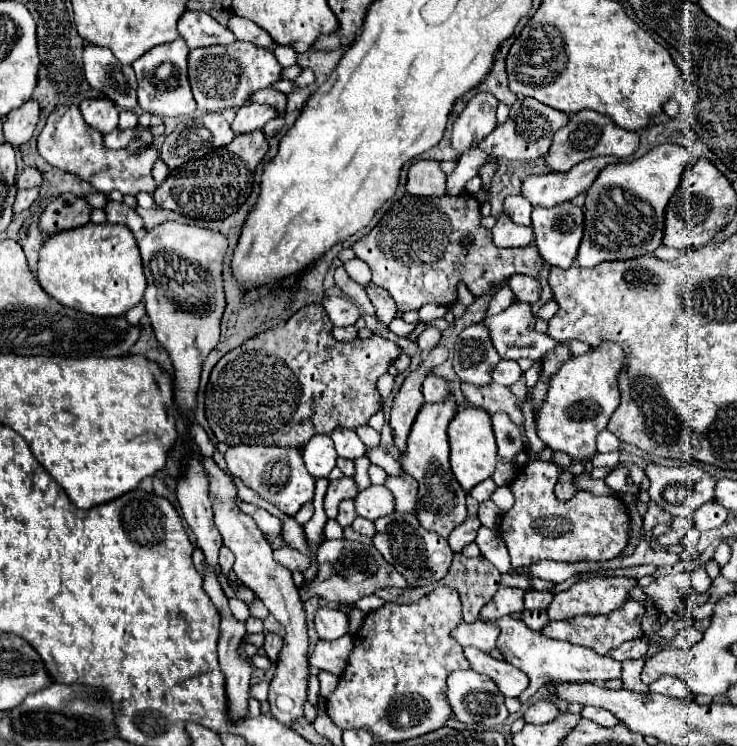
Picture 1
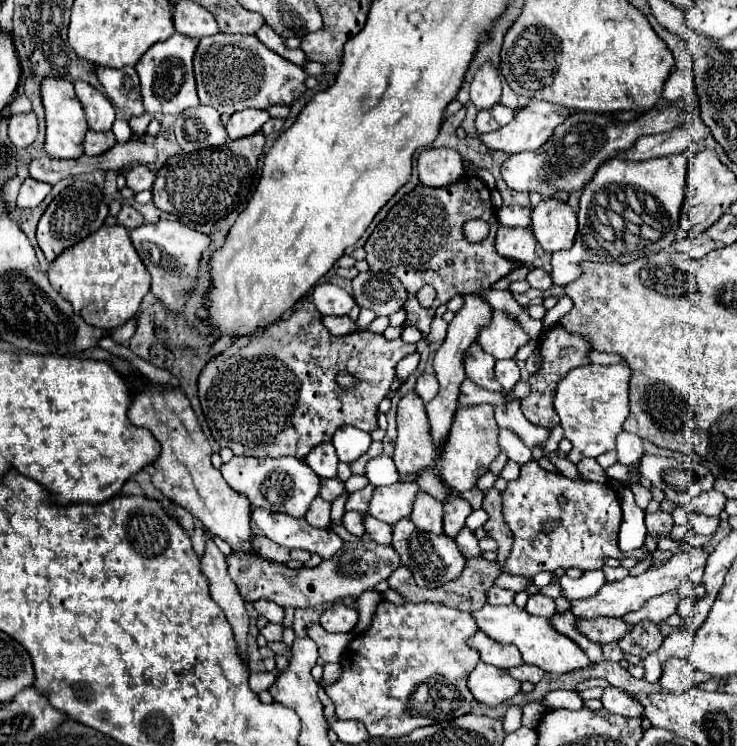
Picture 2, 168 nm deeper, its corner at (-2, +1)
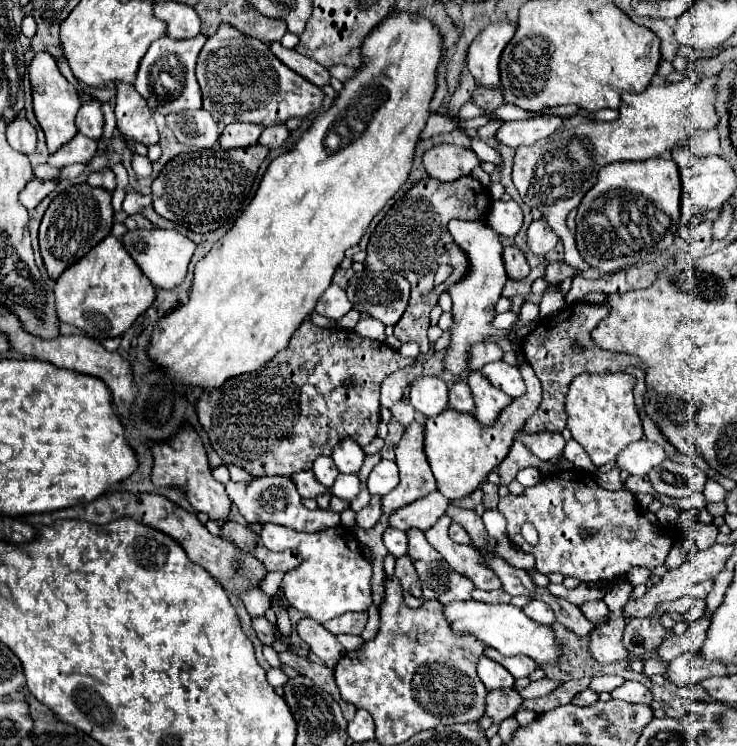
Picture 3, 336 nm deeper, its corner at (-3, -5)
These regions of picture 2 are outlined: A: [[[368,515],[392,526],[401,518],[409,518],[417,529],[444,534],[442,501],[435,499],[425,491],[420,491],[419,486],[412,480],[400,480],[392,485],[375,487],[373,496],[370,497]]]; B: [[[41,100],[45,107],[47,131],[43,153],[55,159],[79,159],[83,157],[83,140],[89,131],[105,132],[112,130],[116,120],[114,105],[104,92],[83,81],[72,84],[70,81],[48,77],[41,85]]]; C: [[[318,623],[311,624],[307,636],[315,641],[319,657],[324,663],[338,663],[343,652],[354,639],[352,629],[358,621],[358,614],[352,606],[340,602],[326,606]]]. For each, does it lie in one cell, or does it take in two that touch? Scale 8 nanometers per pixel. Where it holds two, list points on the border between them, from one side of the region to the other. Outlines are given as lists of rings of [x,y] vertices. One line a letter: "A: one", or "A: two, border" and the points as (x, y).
A: two, border (419, 489), (413, 497), (409, 517)
B: two, border (74, 84), (73, 90), (85, 111), (86, 122), (90, 129)
C: two, border (319, 622), (329, 632), (348, 631), (350, 633)

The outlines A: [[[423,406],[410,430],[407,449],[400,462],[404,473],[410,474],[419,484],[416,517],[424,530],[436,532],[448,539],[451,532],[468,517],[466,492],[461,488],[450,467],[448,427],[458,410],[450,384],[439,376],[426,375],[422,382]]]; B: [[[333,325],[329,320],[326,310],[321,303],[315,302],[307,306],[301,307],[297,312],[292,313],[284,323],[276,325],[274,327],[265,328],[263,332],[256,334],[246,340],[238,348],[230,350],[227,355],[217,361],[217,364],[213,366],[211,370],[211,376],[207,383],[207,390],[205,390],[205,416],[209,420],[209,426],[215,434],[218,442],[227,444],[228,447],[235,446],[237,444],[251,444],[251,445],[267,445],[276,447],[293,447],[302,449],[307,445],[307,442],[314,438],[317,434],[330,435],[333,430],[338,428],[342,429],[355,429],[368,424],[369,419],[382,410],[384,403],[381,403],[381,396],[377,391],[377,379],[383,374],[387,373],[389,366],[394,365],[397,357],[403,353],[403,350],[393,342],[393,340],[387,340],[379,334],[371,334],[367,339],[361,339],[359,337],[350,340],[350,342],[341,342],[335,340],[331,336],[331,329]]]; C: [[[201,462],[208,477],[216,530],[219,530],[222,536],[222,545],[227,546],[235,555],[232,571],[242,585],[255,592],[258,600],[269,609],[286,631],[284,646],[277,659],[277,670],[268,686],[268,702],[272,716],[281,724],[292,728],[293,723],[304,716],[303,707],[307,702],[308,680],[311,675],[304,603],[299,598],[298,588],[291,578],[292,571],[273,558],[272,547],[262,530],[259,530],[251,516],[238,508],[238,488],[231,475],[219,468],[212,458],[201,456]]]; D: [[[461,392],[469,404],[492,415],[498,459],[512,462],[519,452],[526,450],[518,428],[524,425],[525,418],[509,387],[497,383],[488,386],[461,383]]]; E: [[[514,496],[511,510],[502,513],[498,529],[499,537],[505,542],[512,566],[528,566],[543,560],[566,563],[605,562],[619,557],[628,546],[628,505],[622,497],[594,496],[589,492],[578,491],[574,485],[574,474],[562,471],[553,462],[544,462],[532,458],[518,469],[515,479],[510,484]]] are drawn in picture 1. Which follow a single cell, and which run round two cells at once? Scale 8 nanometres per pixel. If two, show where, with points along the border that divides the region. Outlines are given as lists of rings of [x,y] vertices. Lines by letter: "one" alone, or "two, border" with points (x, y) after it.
A: two, border (451, 393), (440, 401), (424, 402)
B: one
C: one
D: two, border (492, 415), (495, 412), (503, 412), (518, 426)
E: two, border (562, 471), (554, 484), (554, 495), (560, 501), (567, 501), (578, 491)

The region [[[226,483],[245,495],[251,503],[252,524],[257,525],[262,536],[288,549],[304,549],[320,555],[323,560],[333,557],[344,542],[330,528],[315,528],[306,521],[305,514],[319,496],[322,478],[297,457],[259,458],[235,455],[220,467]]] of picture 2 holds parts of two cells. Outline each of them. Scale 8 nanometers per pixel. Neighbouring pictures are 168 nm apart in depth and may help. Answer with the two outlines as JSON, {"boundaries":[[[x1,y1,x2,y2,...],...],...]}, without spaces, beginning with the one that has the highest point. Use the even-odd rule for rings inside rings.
{"boundaries":[[[235,455,229,463,220,467,226,483,245,495,252,508,265,509,271,513,285,513,291,517,305,518,311,503,319,496,322,478,297,457,259,458]],[[252,508,252,524,257,525,262,536,288,549,304,549,320,555,323,560,333,557,344,542,330,528,315,528,303,517,291,517,285,513,271,513]]]}

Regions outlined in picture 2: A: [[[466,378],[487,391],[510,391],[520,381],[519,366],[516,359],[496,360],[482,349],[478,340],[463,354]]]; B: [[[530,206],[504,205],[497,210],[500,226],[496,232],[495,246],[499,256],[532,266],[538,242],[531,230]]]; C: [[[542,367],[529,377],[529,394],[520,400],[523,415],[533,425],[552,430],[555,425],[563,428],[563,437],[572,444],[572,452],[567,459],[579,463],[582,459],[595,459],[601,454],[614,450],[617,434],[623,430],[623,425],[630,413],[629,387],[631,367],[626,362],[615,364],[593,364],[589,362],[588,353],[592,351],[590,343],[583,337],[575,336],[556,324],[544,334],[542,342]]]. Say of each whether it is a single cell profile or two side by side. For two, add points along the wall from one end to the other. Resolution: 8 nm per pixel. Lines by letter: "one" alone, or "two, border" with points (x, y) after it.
A: two, border (496, 360), (493, 372), (496, 381), (502, 389)
B: two, border (500, 225), (515, 226), (530, 226)
C: two, border (589, 362), (574, 366), (556, 385), (552, 406), (559, 419), (559, 424)

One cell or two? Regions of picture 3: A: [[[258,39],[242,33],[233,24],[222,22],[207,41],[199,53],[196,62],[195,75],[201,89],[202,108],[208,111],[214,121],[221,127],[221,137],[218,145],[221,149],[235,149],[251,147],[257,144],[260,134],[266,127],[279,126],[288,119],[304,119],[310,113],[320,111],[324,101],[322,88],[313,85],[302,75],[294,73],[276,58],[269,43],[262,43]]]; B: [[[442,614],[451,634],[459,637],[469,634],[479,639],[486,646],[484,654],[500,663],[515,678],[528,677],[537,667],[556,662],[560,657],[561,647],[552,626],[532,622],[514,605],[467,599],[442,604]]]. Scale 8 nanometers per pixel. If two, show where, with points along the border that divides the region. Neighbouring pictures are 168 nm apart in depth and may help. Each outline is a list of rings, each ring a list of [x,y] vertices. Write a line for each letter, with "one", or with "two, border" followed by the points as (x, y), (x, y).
A: two, border (264, 127), (254, 122), (237, 121), (226, 124), (221, 128)
B: two, border (486, 646), (492, 647), (507, 656), (522, 654), (529, 656), (538, 666)

